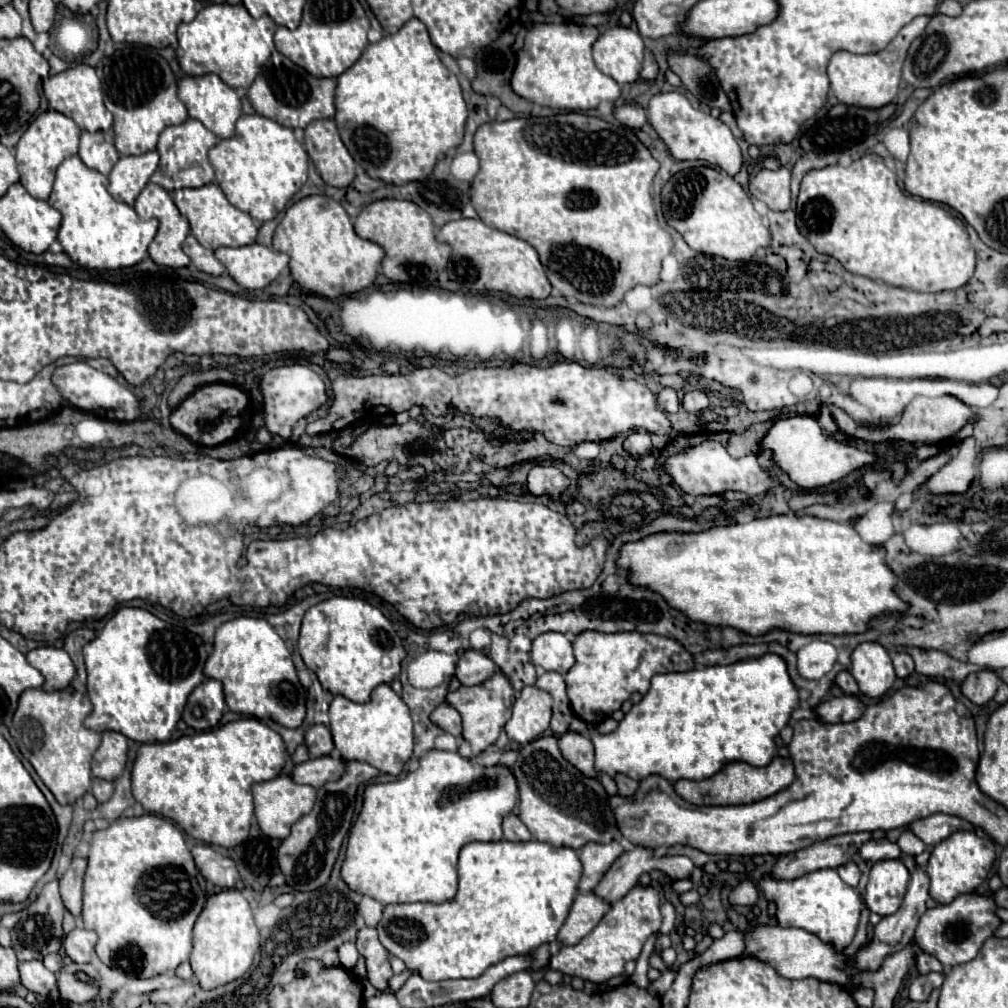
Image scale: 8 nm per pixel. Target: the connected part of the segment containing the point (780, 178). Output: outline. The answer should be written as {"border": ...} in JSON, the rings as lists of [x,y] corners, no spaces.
{"border":[[[783,166],[779,170],[761,170],[749,180],[749,192],[771,210],[787,210],[791,204],[789,182],[791,172]]]}

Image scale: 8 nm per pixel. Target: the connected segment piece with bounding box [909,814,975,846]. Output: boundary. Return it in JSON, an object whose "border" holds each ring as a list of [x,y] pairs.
{"border":[[[933,814],[929,818],[917,820],[909,826],[909,830],[919,836],[927,846],[935,846],[939,842],[943,842],[947,836],[951,836],[957,830],[975,830],[973,824],[957,818],[957,816],[949,816],[949,814]]]}

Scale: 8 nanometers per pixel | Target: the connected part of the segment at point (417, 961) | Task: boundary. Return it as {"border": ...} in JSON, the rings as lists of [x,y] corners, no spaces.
{"border":[[[471,842],[459,852],[459,892],[443,904],[413,902],[389,904],[377,924],[379,940],[385,950],[403,960],[405,966],[425,980],[439,982],[449,978],[477,978],[489,966],[507,956],[529,954],[541,944],[553,942],[567,918],[569,906],[577,894],[581,862],[571,848],[553,848],[551,844],[529,842]]]}

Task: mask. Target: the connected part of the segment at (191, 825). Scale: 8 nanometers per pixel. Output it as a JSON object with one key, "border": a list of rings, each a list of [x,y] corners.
{"border":[[[241,718],[209,732],[183,736],[179,740],[143,744],[137,752],[131,776],[133,796],[145,808],[145,812],[173,820],[195,840],[233,848],[249,836],[249,826],[253,818],[253,784],[281,776],[285,760],[285,742],[271,726],[257,718]]]}

